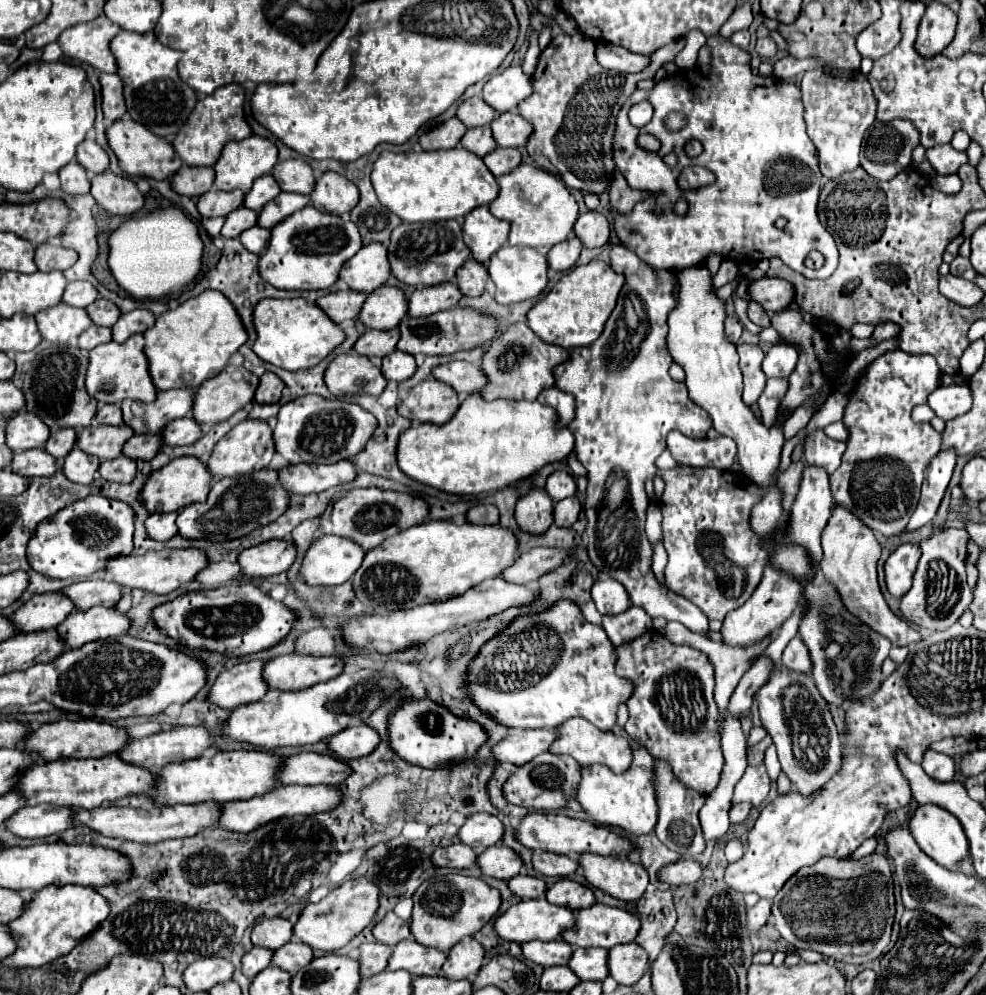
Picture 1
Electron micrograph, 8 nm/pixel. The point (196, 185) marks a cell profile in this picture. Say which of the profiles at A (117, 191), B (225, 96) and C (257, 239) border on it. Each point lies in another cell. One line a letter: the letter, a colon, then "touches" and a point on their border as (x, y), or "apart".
A: apart
B: touches (197, 166)
C: apart

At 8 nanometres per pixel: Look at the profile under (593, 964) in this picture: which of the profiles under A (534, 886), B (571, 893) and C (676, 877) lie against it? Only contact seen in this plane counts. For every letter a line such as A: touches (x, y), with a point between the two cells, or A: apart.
A: apart
B: apart
C: apart

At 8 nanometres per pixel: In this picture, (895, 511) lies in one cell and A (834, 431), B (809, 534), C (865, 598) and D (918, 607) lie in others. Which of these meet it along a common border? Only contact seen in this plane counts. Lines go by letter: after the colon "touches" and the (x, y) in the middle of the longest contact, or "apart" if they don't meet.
A: touches (848, 430)
B: touches (830, 489)
C: touches (857, 517)
D: apart

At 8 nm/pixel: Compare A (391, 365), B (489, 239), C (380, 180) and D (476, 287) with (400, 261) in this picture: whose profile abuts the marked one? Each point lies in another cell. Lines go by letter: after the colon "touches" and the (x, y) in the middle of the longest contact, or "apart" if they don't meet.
A: apart
B: touches (463, 240)
C: touches (430, 221)
D: touches (459, 267)

